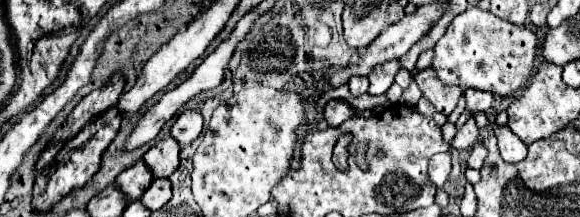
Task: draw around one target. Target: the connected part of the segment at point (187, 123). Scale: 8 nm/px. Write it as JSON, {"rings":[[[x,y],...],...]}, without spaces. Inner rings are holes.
{"rings":[[[183,111],[179,115],[179,119],[171,127],[171,137],[181,147],[185,147],[185,145],[191,145],[199,137],[201,127],[203,127],[201,113],[197,113],[197,111]]]}

